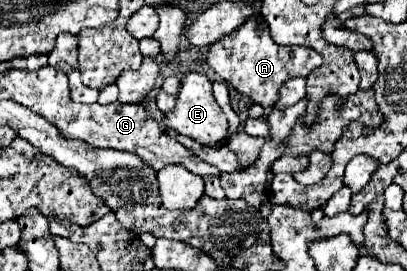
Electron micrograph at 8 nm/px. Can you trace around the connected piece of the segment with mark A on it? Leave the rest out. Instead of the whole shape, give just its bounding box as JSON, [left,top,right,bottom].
[207,16,323,108]

